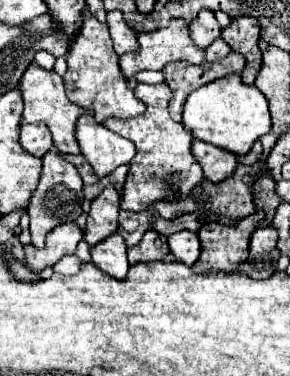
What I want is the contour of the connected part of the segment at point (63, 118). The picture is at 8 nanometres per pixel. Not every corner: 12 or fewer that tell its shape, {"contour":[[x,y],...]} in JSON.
{"contour":[[33,62],[19,82],[23,122],[45,122],[61,154],[79,154],[61,76]]}

